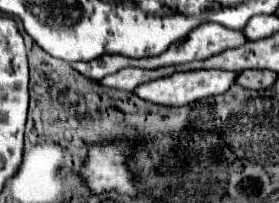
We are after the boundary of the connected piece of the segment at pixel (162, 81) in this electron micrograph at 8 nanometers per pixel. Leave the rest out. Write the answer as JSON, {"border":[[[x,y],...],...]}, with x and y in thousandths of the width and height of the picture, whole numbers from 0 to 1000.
{"border":[[[685,345],[627,355],[620,374],[570,384],[491,424],[477,453],[505,493],[577,522],[663,522],[749,473],[778,473],[821,443],[842,404],[842,355],[806,345]]]}

